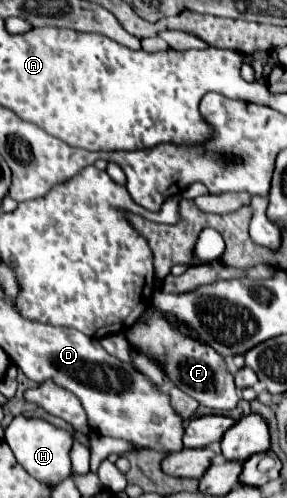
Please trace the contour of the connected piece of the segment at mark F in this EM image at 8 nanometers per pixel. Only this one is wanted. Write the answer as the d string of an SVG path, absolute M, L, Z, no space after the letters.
M149 308L145 318L139 318L127 332L127 340L135 344L141 352L147 352L151 360L159 360L163 364L163 370L169 376L169 382L175 384L179 390L195 398L199 404L209 406L213 410L233 410L239 402L239 392L233 382L233 374L227 370L225 360L209 346L199 340L193 340L189 336L183 336L171 324L165 320L163 314L157 312L157 308Z

